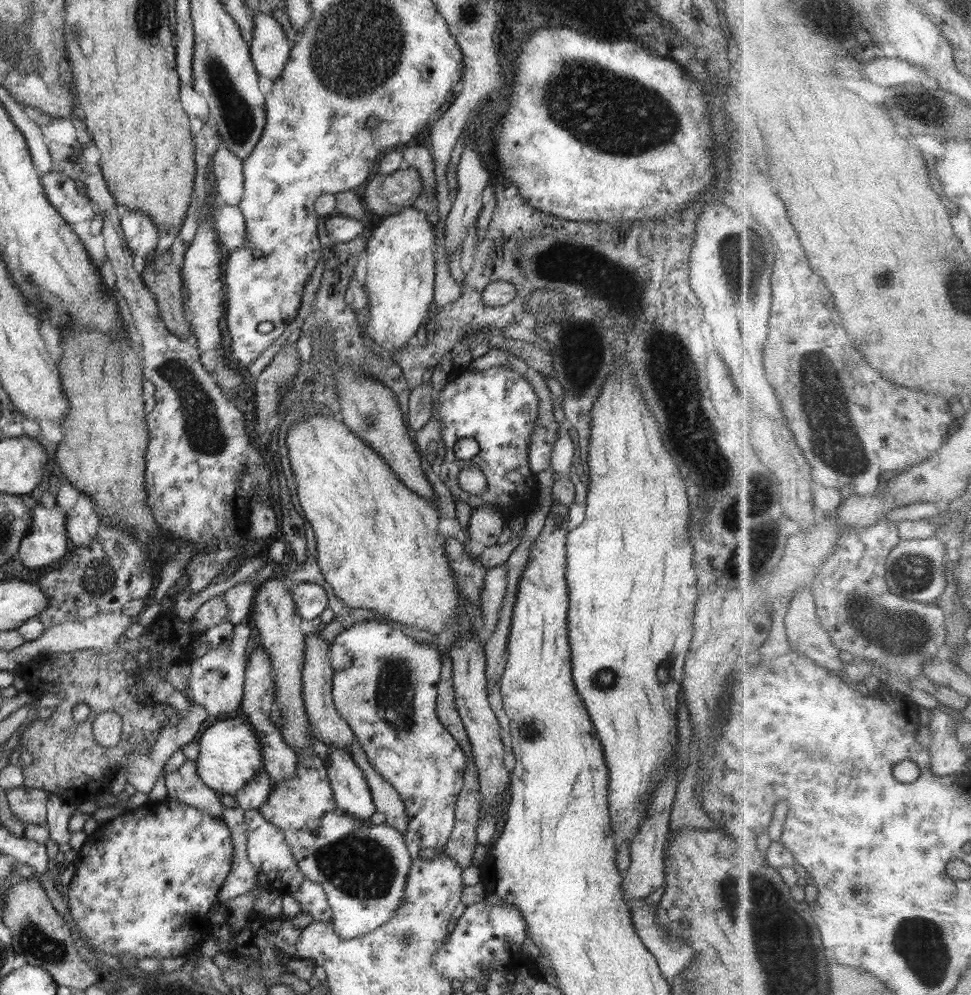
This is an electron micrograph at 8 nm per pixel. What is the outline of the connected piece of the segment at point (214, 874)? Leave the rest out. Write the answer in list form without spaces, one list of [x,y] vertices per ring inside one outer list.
[[[167,798],[161,802],[148,803],[136,808],[136,810],[124,812],[114,819],[100,824],[99,828],[90,834],[78,849],[75,873],[70,884],[66,886],[66,900],[70,909],[70,916],[72,916],[73,922],[77,924],[82,936],[93,944],[96,950],[118,959],[134,958],[134,960],[139,960],[146,956],[146,958],[162,960],[163,958],[184,957],[187,954],[196,956],[199,954],[202,943],[213,934],[213,926],[208,920],[208,912],[219,900],[220,887],[224,884],[228,872],[232,870],[232,852],[234,852],[234,845],[232,845],[230,829],[221,816],[203,813],[200,809],[184,804],[179,800]]]

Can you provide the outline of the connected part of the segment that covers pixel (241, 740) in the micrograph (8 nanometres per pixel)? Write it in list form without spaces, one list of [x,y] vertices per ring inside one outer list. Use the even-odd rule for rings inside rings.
[[[245,716],[234,720],[222,720],[206,728],[198,740],[199,752],[196,758],[196,771],[202,782],[216,793],[236,795],[238,791],[252,780],[252,776],[263,772],[262,749],[255,729]]]

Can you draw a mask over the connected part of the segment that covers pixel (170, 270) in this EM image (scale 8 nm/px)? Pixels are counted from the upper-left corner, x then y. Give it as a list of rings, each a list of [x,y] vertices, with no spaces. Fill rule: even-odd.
[[[158,252],[144,262],[145,266],[139,275],[154,294],[166,328],[180,340],[188,341],[192,332],[182,303],[183,277],[181,269],[172,260],[172,252]]]

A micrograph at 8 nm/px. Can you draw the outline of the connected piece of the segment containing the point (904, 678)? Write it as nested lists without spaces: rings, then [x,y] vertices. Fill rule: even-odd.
[[[884,519],[864,529],[852,527],[840,537],[840,547],[836,549],[836,554],[828,559],[828,563],[824,564],[819,576],[813,580],[811,588],[817,599],[820,619],[823,626],[832,634],[836,647],[840,648],[840,651],[851,653],[855,659],[882,666],[891,675],[886,686],[909,695],[914,690],[914,680],[925,675],[924,664],[938,658],[940,648],[944,644],[947,645],[949,639],[946,618],[950,612],[936,604],[910,601],[893,593],[887,580],[887,564],[901,539],[898,521]]]

